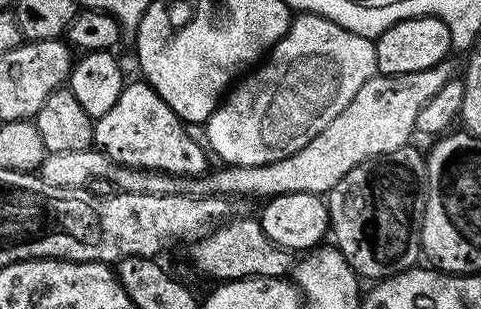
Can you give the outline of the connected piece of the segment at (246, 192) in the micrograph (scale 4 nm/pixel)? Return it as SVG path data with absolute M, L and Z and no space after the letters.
M447 58L428 70L420 70L412 74L392 74L383 76L376 74L360 90L356 90L356 98L308 142L296 154L288 158L280 158L264 166L236 166L228 164L218 169L207 171L201 178L183 178L167 176L165 172L144 172L140 168L126 168L123 164L110 161L99 152L97 147L88 150L71 150L65 154L49 153L40 167L40 175L48 186L61 188L84 188L95 180L109 180L115 189L123 192L143 192L167 196L181 194L184 196L262 196L269 198L293 192L317 192L329 194L360 162L368 162L380 154L388 154L392 150L400 150L411 143L416 132L416 114L424 110L424 102L432 98L449 80L455 79L453 59Z

